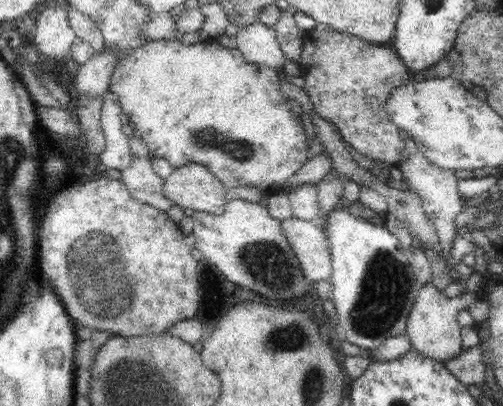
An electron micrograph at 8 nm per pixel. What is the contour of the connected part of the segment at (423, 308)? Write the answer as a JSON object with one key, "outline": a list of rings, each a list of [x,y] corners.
{"outline":[[[428,282],[421,286],[419,296],[411,308],[406,333],[410,337],[411,347],[424,357],[446,363],[460,356],[462,350],[462,337],[460,337],[460,325],[457,321],[458,313],[468,309],[470,304],[478,300],[474,293],[466,292],[455,298],[448,298],[444,291],[440,291],[434,282]]]}

